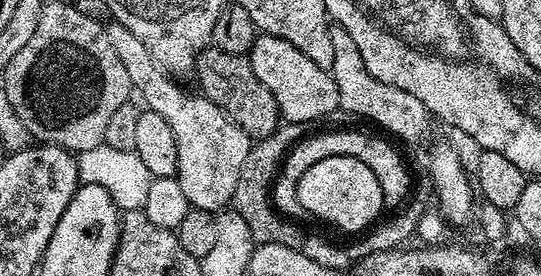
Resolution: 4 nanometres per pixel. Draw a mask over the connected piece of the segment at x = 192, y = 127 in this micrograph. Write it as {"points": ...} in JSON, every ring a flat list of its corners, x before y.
{"points":[[114,22,106,25,109,42,113,42,113,50,117,50,117,58,125,66,129,74,132,89,144,100,146,107,152,112,161,114,165,122,169,122,169,130,173,130,173,138,177,142,177,179,181,190,185,190,185,198,192,208,200,208,206,212,218,213,232,203,237,190,237,178,241,174,241,166,245,158,249,158,252,137,242,132,226,114,202,94,190,96,183,88,178,88,176,81,168,76,154,60,149,50,145,50,145,42,133,34,125,26]]}

